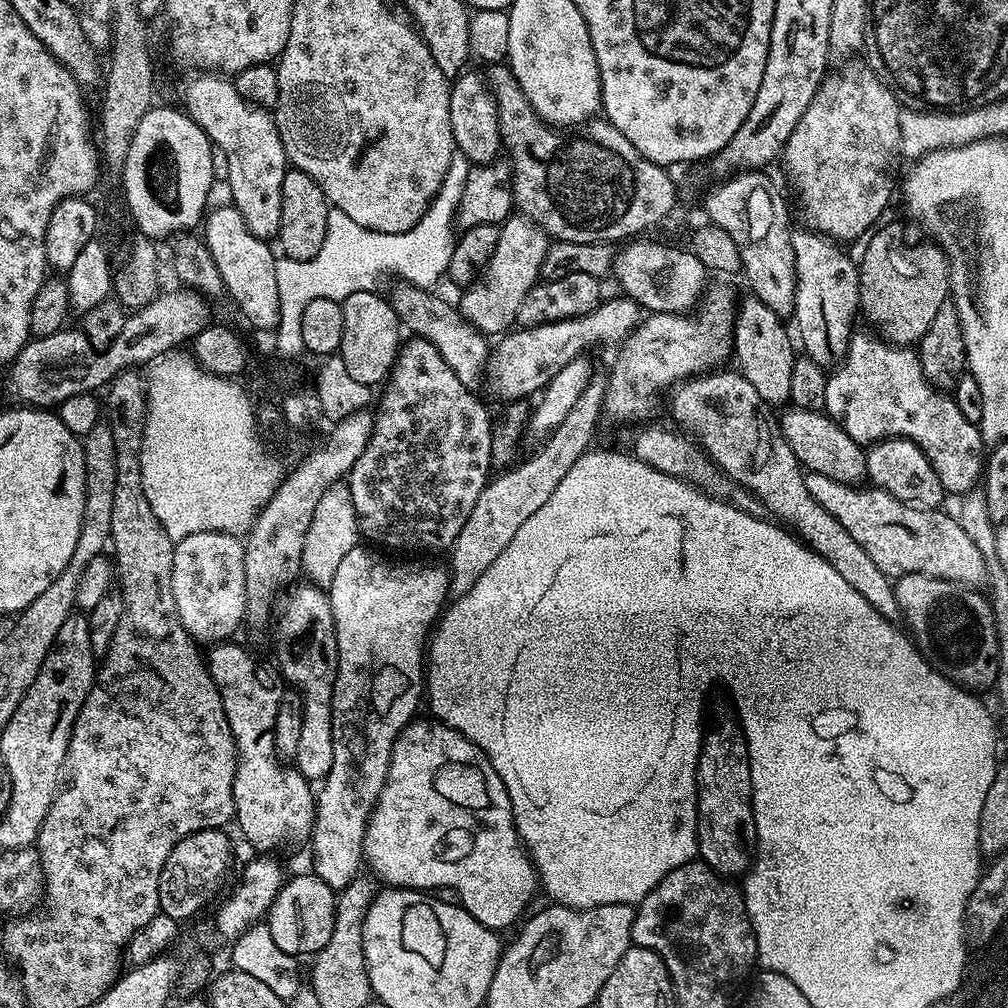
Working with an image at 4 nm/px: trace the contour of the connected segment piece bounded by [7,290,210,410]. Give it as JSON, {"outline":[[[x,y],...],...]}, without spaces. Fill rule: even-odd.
{"outline":[[[165,291],[145,308],[129,315],[122,326],[122,334],[103,350],[94,350],[83,330],[75,332],[72,326],[58,334],[29,339],[7,369],[8,392],[16,399],[13,401],[20,406],[52,410],[66,402],[66,398],[74,398],[74,394],[95,393],[96,388],[103,389],[111,384],[120,372],[139,369],[139,364],[151,365],[157,358],[171,353],[168,352],[171,348],[187,345],[192,337],[209,327],[209,305],[205,297],[195,291],[179,291]]]}

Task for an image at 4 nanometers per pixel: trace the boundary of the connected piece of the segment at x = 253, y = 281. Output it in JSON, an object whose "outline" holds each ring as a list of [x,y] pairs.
{"outline":[[[235,206],[228,208],[213,207],[202,221],[202,239],[210,250],[210,258],[218,266],[218,274],[222,274],[225,293],[240,307],[244,320],[252,328],[260,332],[271,333],[280,321],[278,310],[278,278],[276,277],[277,253],[267,240],[260,240],[250,234],[250,226],[246,226],[246,218],[238,214]]]}

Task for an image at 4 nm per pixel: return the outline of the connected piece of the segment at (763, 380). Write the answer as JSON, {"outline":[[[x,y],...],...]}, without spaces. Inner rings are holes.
{"outline":[[[749,295],[748,300],[741,299],[736,309],[736,331],[734,333],[734,360],[737,360],[740,375],[758,390],[758,398],[762,398],[769,406],[787,405],[790,401],[790,373],[794,370],[797,353],[792,352],[794,340],[788,337],[784,329],[785,321],[766,302],[757,296]]]}

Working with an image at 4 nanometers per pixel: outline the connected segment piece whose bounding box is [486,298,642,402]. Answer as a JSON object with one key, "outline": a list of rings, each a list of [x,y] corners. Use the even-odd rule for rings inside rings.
{"outline":[[[605,299],[593,312],[587,312],[581,316],[568,316],[565,320],[555,320],[553,324],[539,324],[533,328],[520,328],[501,335],[495,341],[490,352],[490,359],[486,369],[487,383],[492,383],[493,390],[504,399],[504,402],[520,402],[528,398],[524,396],[533,395],[532,397],[535,397],[543,392],[544,387],[554,378],[554,374],[558,374],[558,370],[562,370],[562,366],[574,362],[574,358],[585,355],[589,351],[587,348],[592,348],[595,344],[617,343],[616,345],[619,345],[627,340],[640,325],[642,309],[639,304],[635,304],[630,299],[619,299]]]}

